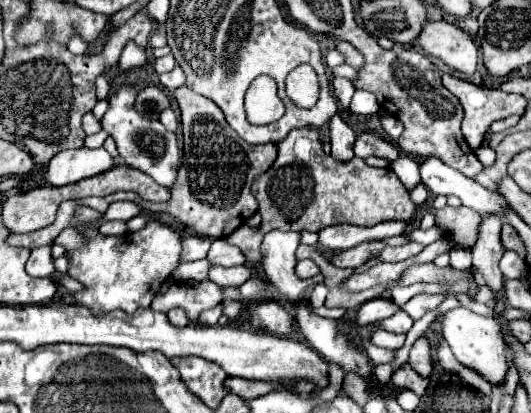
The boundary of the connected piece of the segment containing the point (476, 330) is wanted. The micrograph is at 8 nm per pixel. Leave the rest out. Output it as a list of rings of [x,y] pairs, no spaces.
[[[466,307],[448,311],[442,319],[442,335],[446,339],[446,343],[450,345],[454,357],[474,369],[482,379],[488,379],[494,387],[502,385],[508,373],[508,363],[506,363],[506,349],[504,349],[504,341],[500,337],[500,325],[492,319],[492,317],[482,317],[478,313],[472,313]]]

